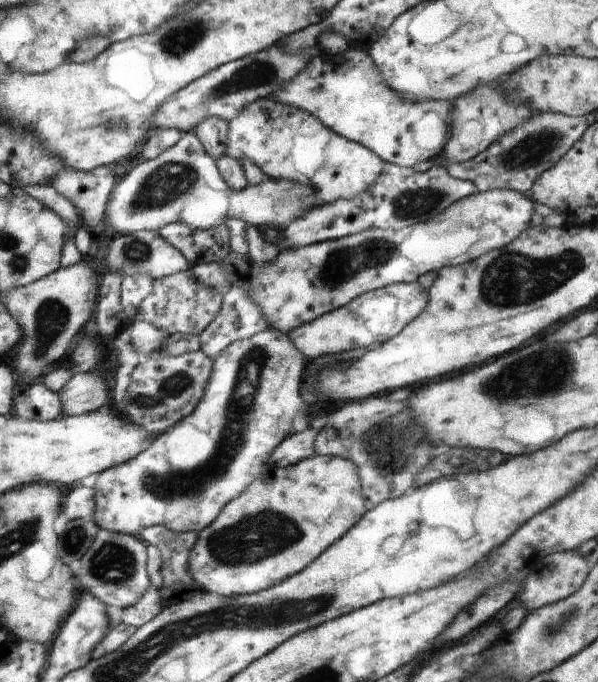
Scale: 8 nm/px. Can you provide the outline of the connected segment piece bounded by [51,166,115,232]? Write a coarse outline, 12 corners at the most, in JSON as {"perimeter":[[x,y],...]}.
{"perimeter":[[107,166],[58,173],[51,186],[94,232],[115,186]]}

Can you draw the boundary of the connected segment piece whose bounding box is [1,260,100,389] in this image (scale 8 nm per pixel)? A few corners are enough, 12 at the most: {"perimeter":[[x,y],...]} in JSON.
{"perimeter":[[81,260],[2,296],[21,326],[18,387],[68,354],[96,311]]}

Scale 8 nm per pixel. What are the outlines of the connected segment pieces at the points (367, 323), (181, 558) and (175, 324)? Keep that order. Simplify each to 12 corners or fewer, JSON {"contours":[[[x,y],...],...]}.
{"contours":[[[418,282],[385,286],[288,336],[307,360],[368,350],[426,308]],[[165,526],[142,530],[138,538],[156,545],[163,562],[163,606],[202,591],[188,568],[196,531]],[[186,271],[130,275],[121,303],[130,322],[166,335],[199,335],[224,294]]]}

